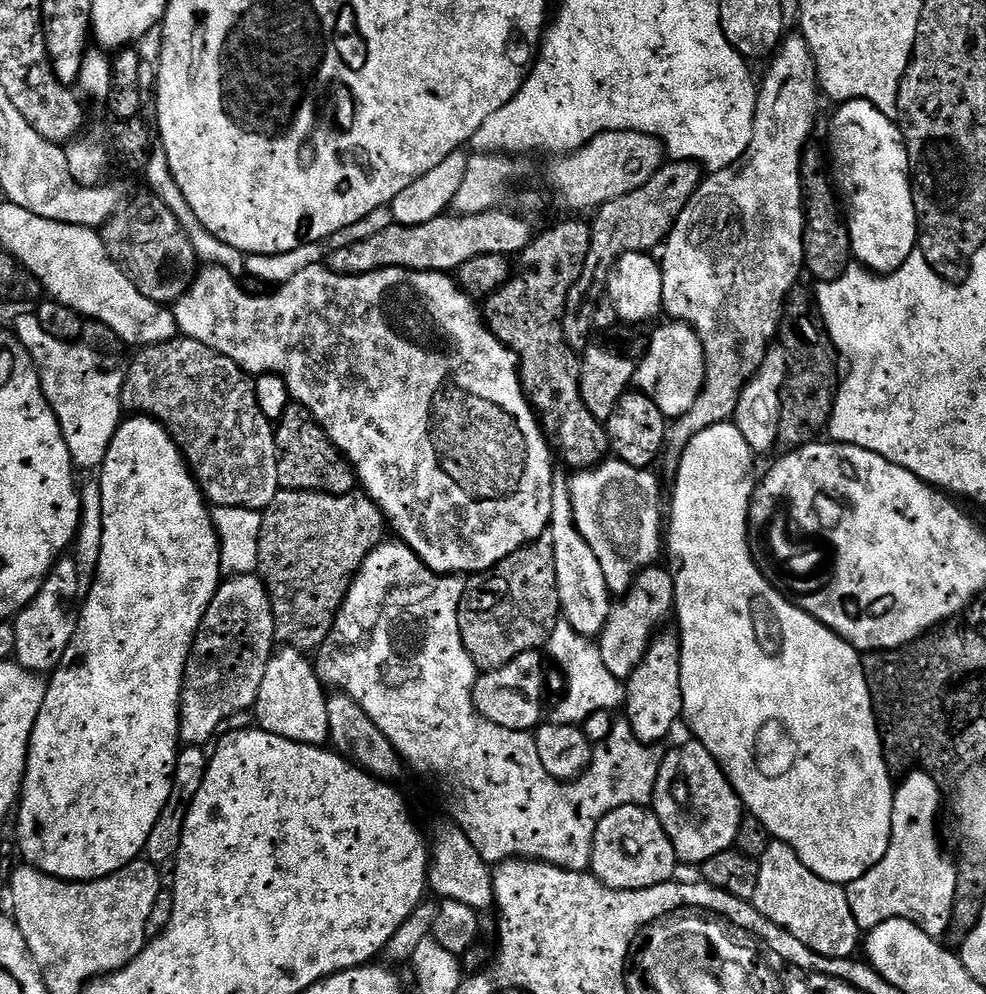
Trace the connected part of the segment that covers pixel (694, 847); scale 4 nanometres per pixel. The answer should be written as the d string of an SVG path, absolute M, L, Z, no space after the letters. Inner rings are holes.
M699 742L691 743L661 759L656 791L652 793L650 804L674 846L677 861L681 865L703 866L714 854L722 854L735 845L742 805L710 750Z

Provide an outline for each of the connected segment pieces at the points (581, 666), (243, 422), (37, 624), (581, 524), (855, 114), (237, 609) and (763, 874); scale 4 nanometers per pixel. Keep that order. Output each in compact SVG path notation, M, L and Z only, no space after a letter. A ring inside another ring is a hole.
M561 618L557 620L554 630L550 634L546 652L549 657L552 655L560 663L559 671L563 673L566 686L568 684L568 693L561 698L560 705L553 710L552 716L550 712L551 723L580 726L595 711L612 712L623 709L625 681L614 678L614 674L610 674L610 670L606 670L606 662L602 662L600 645L595 639L589 638L587 642L578 642L574 636L574 630L570 632L570 625Z
M177 338L168 340L164 344L150 344L139 349L140 352L132 360L132 365L127 365L124 378L124 399L123 407L132 414L143 414L151 416L159 424L164 425L164 429L172 436L172 441L180 447L180 453L184 455L188 462L188 469L192 471L197 484L200 485L201 492L204 493L207 503L216 508L255 508L263 510L274 502L274 498L282 490L280 479L278 478L278 453L276 451L276 430L273 421L266 418L266 414L258 406L256 397L256 386L253 377L245 372L243 368L236 365L233 360L226 358L221 352L216 352L210 346L206 346L197 340L187 338Z
M61 558L44 579L43 586L36 597L20 611L14 623L17 632L15 659L24 668L37 674L48 674L59 665L66 646L76 633L82 607L82 588L80 592L80 568L72 560Z
M615 458L605 459L603 463L599 463L596 467L587 468L584 471L577 471L571 477L570 487L572 490L572 509L574 510L574 522L578 526L578 530L582 534L582 538L586 542L586 546L590 546L590 550L594 550L594 558L598 558L598 562L602 565L602 574L606 574L606 586L612 594L618 592L627 593L632 583L636 580L636 575L643 568L648 568L656 559L662 556L662 508L660 512L660 484L656 481L655 471L646 468L635 468L626 462Z
M845 100L837 108L840 109L833 114L832 129L828 132L828 144L832 147L830 172L842 197L842 204L844 202L848 207L846 225L851 255L873 273L892 273L918 248L916 207L912 197L912 163L908 157L908 148L904 145L904 133L901 125L889 113L876 108L868 100Z
M253 573L236 574L228 579L221 583L202 618L184 671L184 689L180 695L180 738L188 746L207 745L207 740L221 731L220 724L222 728L231 716L255 705L262 678L266 678L268 663L274 655L272 644L277 643L274 614L263 580Z
M773 839L758 863L758 882L750 901L766 919L773 920L818 955L836 959L857 955L862 944L862 925L847 900L845 885L818 878L784 840Z

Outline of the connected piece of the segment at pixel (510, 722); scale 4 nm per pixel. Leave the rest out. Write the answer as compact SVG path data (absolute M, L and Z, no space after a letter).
M539 651L518 654L506 666L485 671L472 691L476 711L498 726L506 726L518 732L532 732L541 723L544 712L544 688L546 689L545 657Z

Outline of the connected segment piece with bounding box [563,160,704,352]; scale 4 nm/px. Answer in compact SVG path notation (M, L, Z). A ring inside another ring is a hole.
M676 160L666 162L655 172L654 177L640 186L638 190L624 194L621 198L612 199L595 213L591 221L590 253L586 266L580 277L579 285L572 288L569 296L569 307L579 308L577 314L565 313L563 318L564 338L573 351L582 352L589 345L589 332L593 331L593 307L583 306L582 293L588 293L596 280L605 281L613 265L626 252L650 252L663 245L672 232L676 220L685 209L686 202L700 188L704 180L703 167L693 160Z

